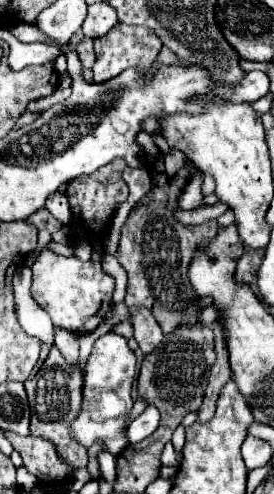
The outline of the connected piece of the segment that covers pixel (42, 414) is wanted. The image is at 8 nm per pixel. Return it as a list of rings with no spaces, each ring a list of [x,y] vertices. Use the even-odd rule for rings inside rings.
[[[52,346],[48,358],[44,360],[42,368],[38,370],[36,376],[28,378],[24,382],[26,386],[26,394],[30,400],[30,410],[32,410],[32,422],[30,422],[30,434],[32,436],[42,436],[48,438],[56,444],[58,452],[62,452],[62,456],[66,456],[66,460],[70,460],[70,464],[74,464],[74,468],[84,468],[86,466],[86,448],[78,448],[78,444],[74,444],[74,440],[70,440],[70,420],[74,420],[74,414],[78,414],[80,402],[82,402],[82,372],[80,372],[80,364],[70,364],[62,352]]]

